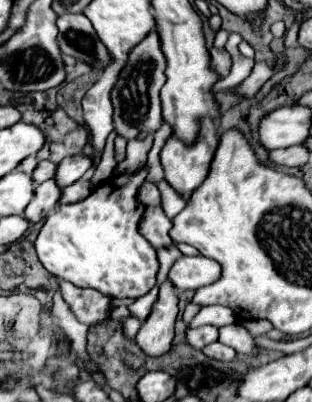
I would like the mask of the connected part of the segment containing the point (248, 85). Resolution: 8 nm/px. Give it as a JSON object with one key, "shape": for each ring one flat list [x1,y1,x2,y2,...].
{"shape":[[258,61,258,63,254,65,250,77,238,85,238,91,240,91,242,95,254,95,254,93,264,85,264,81,268,81,270,77,272,77,272,69,270,69,266,63]]}

